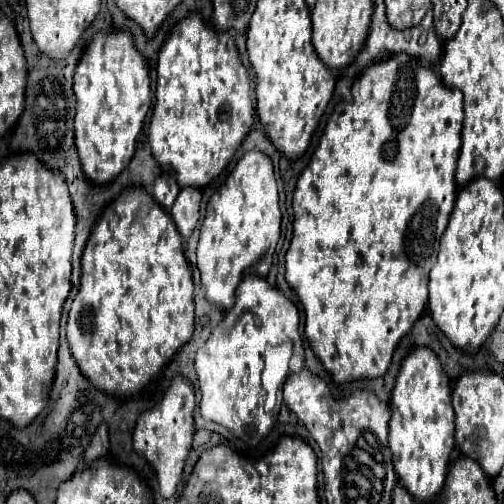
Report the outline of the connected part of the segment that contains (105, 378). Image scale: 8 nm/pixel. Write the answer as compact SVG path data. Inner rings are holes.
M142 187L124 189L122 195L106 207L82 255L80 291L68 317L68 345L78 369L108 395L140 395L142 389L164 369L164 365L172 361L176 351L190 341L194 331L192 293L192 273L174 221Z

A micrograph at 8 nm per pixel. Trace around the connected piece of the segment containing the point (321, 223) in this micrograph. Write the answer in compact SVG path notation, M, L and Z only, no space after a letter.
M400 53L398 57L390 57L380 61L378 65L370 65L362 73L362 77L352 85L352 101L344 107L336 107L336 111L328 117L328 125L320 139L320 145L312 157L312 163L302 171L296 191L294 191L294 233L290 241L290 249L286 251L286 281L296 291L304 313L306 313L306 337L322 361L324 369L332 375L338 385L346 385L354 379L376 379L384 375L390 367L392 353L398 341L412 329L428 303L428 273L438 255L440 237L448 225L448 217L452 213L456 201L456 159L460 151L460 129L462 129L462 93L442 85L440 77L434 75L432 69L422 67L412 57Z

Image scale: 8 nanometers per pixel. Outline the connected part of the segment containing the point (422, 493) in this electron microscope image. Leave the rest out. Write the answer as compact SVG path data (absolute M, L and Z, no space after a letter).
M428 347L414 349L400 367L390 399L390 449L400 485L420 501L430 501L444 485L454 449L454 409L450 379Z

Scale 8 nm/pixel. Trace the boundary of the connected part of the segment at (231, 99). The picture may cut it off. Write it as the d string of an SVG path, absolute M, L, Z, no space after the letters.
M188 15L174 27L174 31L160 49L156 67L156 103L148 125L148 141L152 155L162 171L170 173L180 187L204 189L210 181L214 181L226 169L236 149L242 145L244 137L254 125L252 85L248 71L238 57L232 35L232 31L216 33L200 19L200 15Z

